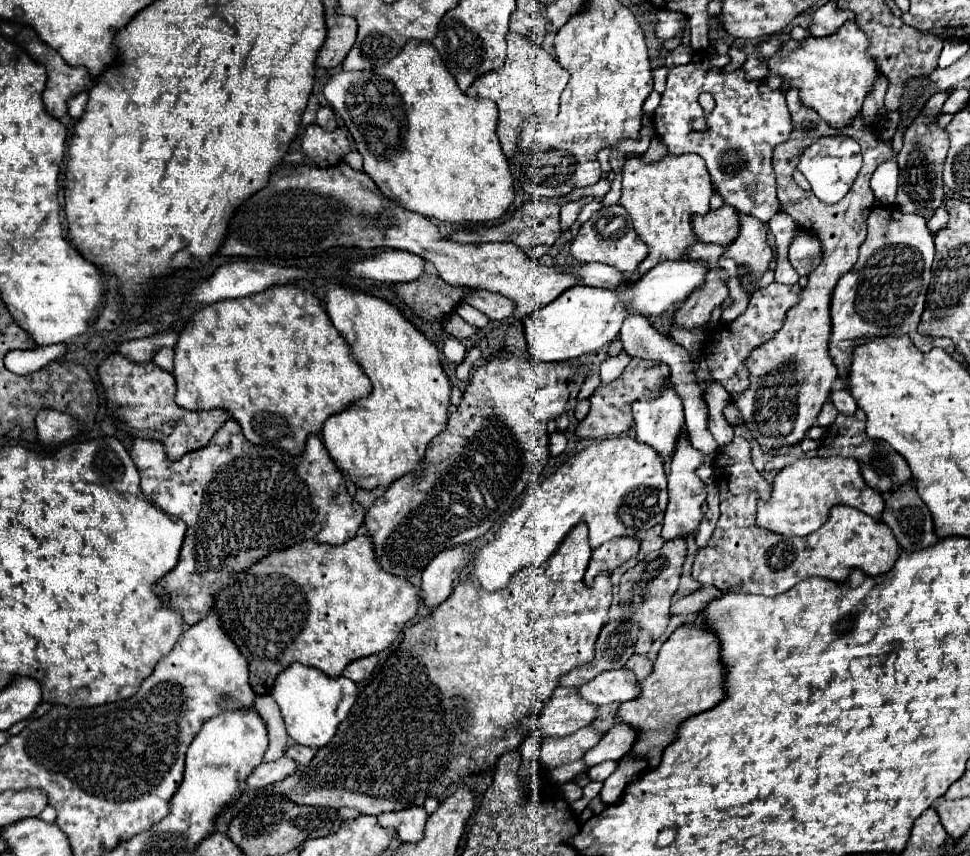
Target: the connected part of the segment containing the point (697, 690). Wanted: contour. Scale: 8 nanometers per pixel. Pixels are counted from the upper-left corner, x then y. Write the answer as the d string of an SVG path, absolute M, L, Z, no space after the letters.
M702 618L700 624L680 626L662 644L650 676L638 682L640 696L630 702L622 702L616 712L618 722L636 730L632 754L636 758L644 758L648 768L656 768L660 764L662 750L674 740L678 724L694 714L710 710L710 706L716 706L724 698L722 682L724 670L718 660L718 638L708 630L702 630Z

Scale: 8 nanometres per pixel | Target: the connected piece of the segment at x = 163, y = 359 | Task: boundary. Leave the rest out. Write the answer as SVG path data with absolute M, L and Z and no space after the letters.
M160 348L156 354L154 354L154 364L156 366L160 366L162 370L166 370L166 372L172 372L172 362L174 360L174 352L170 350L170 348Z

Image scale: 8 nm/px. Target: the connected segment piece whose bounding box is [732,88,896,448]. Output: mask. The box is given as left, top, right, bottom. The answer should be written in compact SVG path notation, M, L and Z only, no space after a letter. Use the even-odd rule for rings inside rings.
M788 88L786 94L788 110L792 114L794 122L794 134L790 136L790 142L780 144L774 148L772 154L772 168L776 172L776 184L778 184L778 200L782 204L782 210L788 212L794 222L800 228L810 228L824 252L820 266L808 276L806 288L802 288L798 296L798 304L792 306L786 312L782 328L764 344L754 348L750 352L750 358L746 358L746 368L750 372L750 384L746 390L732 394L732 404L742 414L742 424L750 430L752 438L766 448L778 448L784 444L794 444L806 436L806 432L816 424L816 416L822 408L822 404L828 400L834 380L838 378L838 370L828 354L828 338L830 338L830 298L832 290L842 274L850 270L858 258L858 248L866 238L866 218L870 214L870 208L874 208L874 192L870 188L870 178L874 170L886 162L896 160L896 152L890 142L884 142L878 132L864 124L862 114L854 118L854 122L840 132L850 132L850 136L862 146L864 164L862 170L852 184L850 192L838 202L838 204L822 204L818 198L796 186L792 172L796 170L796 156L798 150L802 150L806 144L810 144L814 138L814 128L806 130L806 124L814 124L816 112L802 106L798 92L794 88ZM768 368L776 368L774 372L768 372Z

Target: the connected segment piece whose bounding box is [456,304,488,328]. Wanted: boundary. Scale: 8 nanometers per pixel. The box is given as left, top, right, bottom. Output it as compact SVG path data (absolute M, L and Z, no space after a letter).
M460 304L460 306L456 308L456 314L462 316L468 324L472 324L472 326L476 326L476 328L482 328L482 326L488 324L488 318L486 318L480 310L476 310L476 308L468 306L468 304Z

